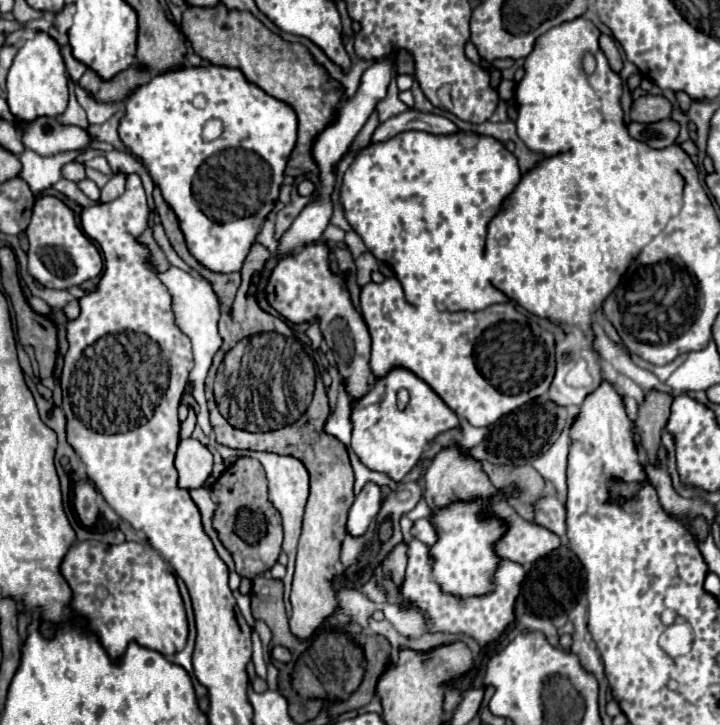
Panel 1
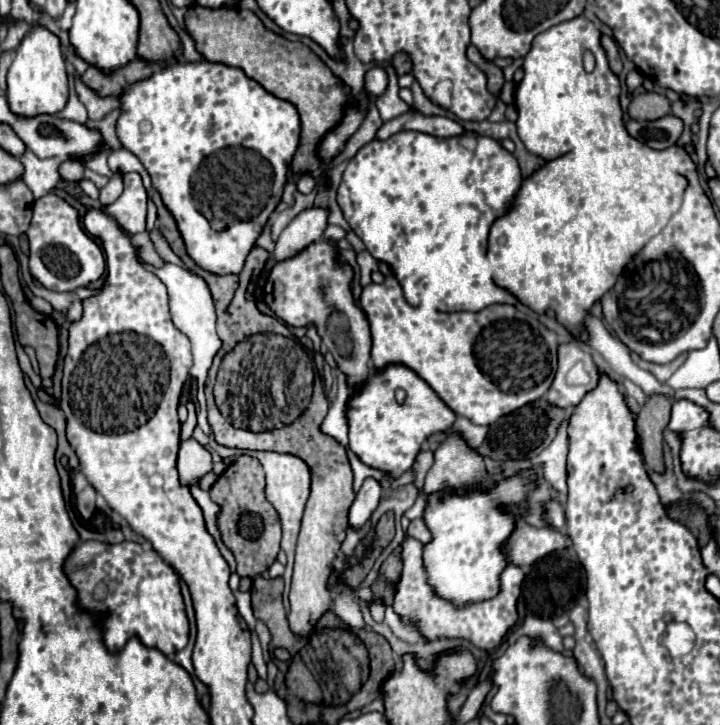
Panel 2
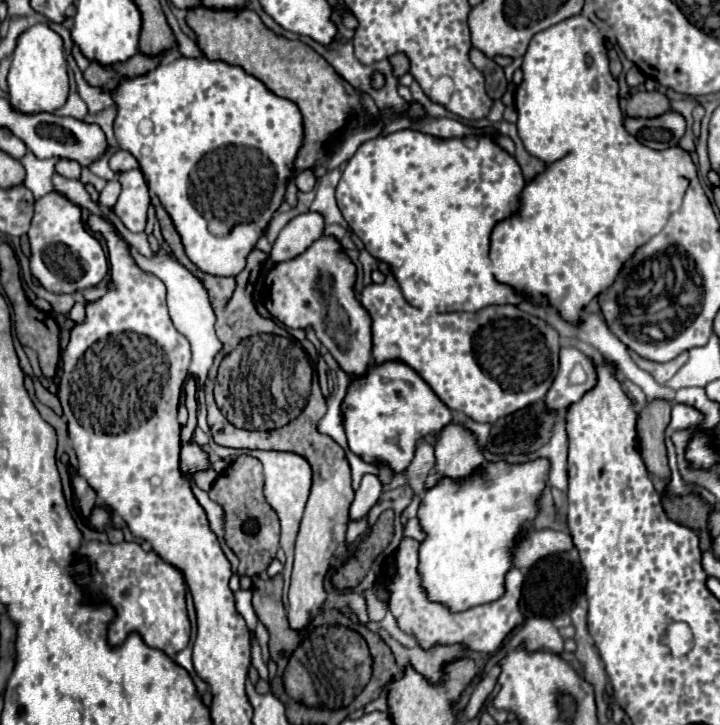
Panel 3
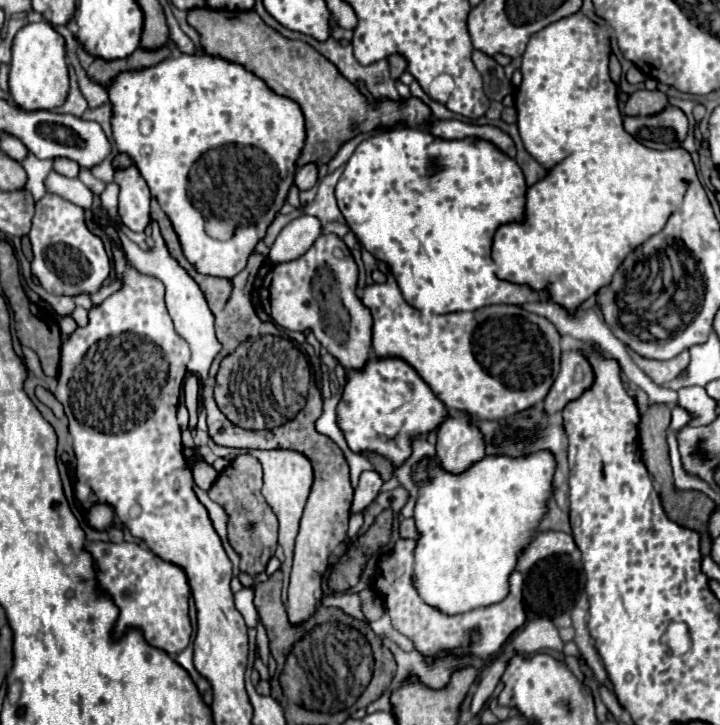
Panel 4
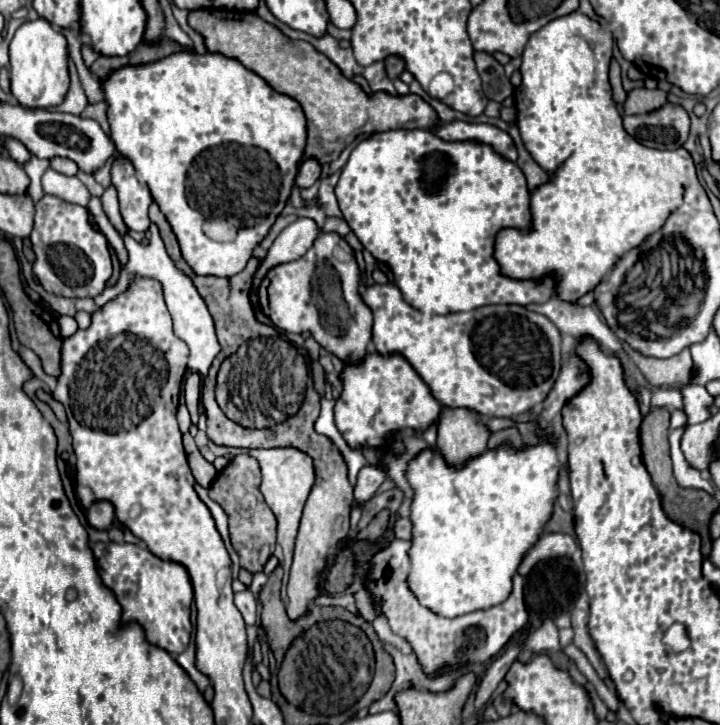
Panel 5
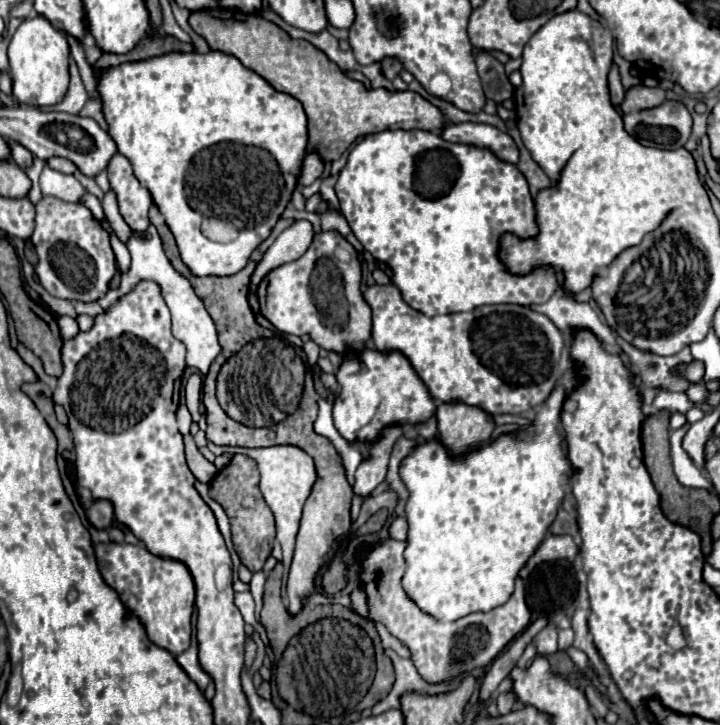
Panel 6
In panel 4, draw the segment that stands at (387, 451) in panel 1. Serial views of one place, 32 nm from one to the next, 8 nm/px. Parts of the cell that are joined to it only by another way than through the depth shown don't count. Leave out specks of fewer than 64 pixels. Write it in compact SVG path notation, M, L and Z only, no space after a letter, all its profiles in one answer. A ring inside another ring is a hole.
M386 358L386 360L370 360L364 370L350 370L348 382L344 388L344 396L338 404L338 424L346 436L346 442L352 452L360 454L378 454L392 462L394 468L402 466L412 454L412 440L420 434L428 434L438 430L444 420L448 420L448 408L436 398L430 386L418 376L418 372L400 358Z

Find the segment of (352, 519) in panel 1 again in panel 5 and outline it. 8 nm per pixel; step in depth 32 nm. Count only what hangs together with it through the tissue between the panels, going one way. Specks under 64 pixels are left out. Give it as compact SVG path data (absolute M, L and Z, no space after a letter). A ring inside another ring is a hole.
M362 468L358 474L358 484L354 486L354 500L358 506L364 506L366 502L372 500L380 484L386 480L386 474L380 468Z

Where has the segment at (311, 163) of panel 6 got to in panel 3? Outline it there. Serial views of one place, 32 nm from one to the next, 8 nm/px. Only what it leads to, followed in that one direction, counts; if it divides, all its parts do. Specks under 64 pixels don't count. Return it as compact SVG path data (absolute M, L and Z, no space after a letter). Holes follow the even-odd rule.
M304 170L304 172L298 172L296 174L296 186L300 192L310 192L316 184L316 178L312 174L312 170Z

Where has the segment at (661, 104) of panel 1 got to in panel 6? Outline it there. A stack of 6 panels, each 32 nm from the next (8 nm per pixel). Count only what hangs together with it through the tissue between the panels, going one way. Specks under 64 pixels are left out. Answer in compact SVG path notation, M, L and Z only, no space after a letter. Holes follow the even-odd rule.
M634 86L626 92L626 98L622 102L622 112L632 114L648 108L656 108L666 100L666 92L662 88L646 88L646 86Z

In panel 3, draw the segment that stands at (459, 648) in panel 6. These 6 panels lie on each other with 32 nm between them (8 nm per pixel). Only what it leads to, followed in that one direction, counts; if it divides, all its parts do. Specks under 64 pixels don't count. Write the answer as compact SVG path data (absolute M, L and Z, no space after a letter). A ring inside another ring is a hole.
M404 538L396 552L398 572L394 578L386 580L386 588L390 590L390 610L398 620L398 626L406 632L416 634L422 648L428 648L436 642L450 644L450 642L464 642L468 648L492 654L500 648L506 634L522 624L522 614L518 608L520 592L522 592L522 572L518 568L510 568L508 576L504 576L504 596L494 600L492 604L480 604L476 608L468 608L464 612L448 612L442 604L436 604L424 596L424 586L420 584L420 570L418 570L418 550L420 542L414 538Z

